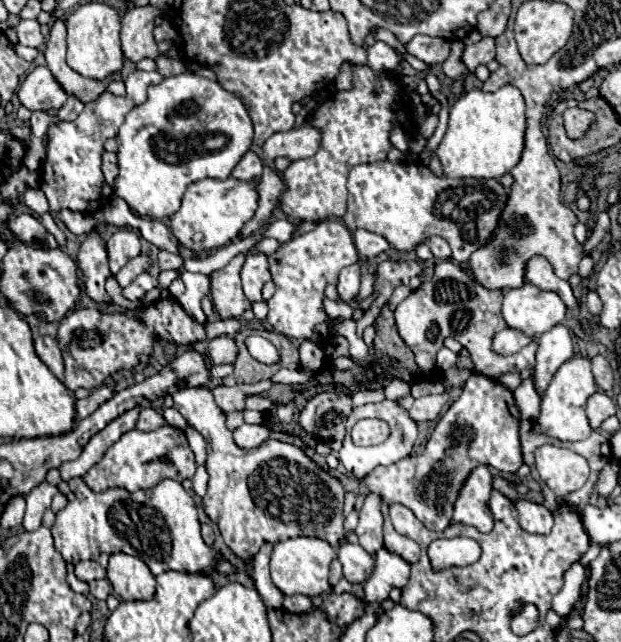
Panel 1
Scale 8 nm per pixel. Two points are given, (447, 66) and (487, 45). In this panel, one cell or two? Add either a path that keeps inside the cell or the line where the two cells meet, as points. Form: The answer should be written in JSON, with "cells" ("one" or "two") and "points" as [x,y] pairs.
{"cells":"two","points":[[466,45],[463,54],[463,60],[466,64],[466,67],[469,69],[469,75]]}

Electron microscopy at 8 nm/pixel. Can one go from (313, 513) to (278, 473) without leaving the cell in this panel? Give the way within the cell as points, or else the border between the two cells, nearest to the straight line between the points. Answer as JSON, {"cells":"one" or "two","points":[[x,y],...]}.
{"cells":"one","points":[[300,491]]}

